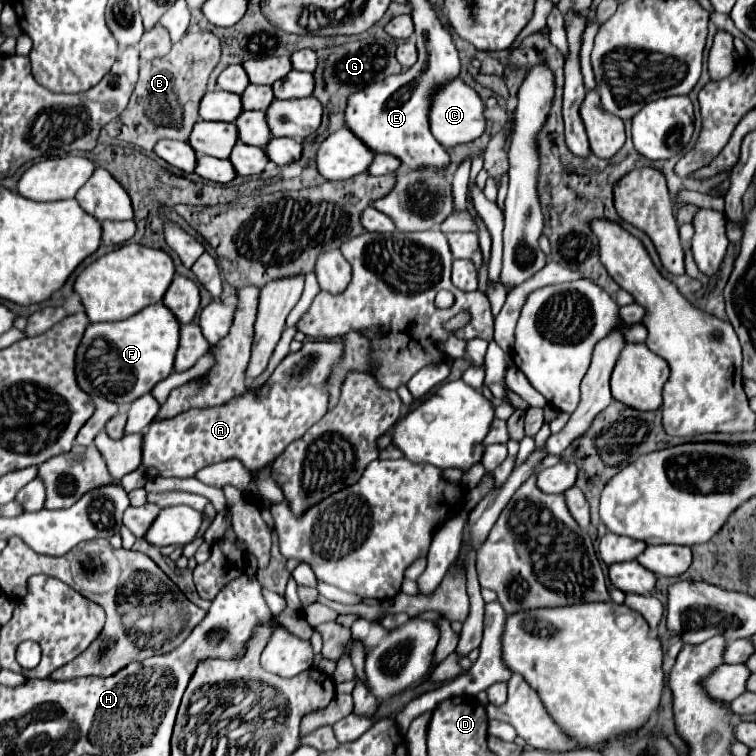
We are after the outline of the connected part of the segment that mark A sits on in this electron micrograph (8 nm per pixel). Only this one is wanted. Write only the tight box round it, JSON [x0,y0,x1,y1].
[143,340,343,478]

